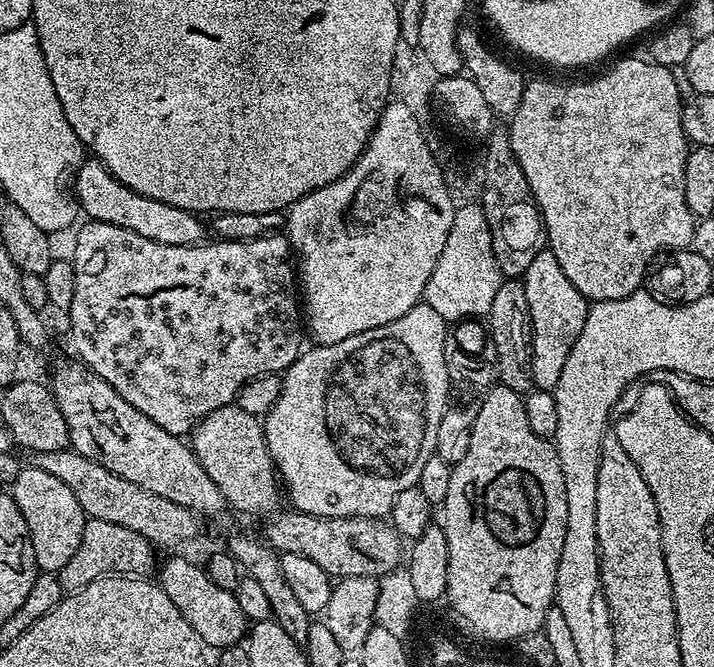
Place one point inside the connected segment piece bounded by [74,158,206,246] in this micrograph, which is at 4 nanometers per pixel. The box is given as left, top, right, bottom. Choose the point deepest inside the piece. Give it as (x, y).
(98, 194)

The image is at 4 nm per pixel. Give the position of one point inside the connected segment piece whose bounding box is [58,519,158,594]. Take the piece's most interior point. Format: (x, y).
(105, 549)

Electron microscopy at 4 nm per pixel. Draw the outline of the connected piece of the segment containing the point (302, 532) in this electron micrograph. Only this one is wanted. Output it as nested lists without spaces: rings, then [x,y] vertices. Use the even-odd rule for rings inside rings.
[[[295,510],[287,511],[269,515],[263,521],[265,524],[262,540],[277,553],[302,554],[302,558],[310,558],[310,562],[318,562],[318,566],[322,566],[322,570],[330,578],[356,575],[381,578],[401,567],[402,552],[400,556],[399,548],[402,537],[391,523],[385,522],[383,519],[361,520],[358,516],[315,516]]]

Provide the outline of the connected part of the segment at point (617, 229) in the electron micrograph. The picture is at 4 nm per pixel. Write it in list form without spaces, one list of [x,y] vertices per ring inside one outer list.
[[[651,59],[620,60],[609,72],[596,76],[593,80],[580,80],[577,84],[559,84],[556,80],[532,80],[524,85],[522,102],[518,102],[515,112],[511,113],[512,124],[507,125],[510,146],[517,158],[518,166],[526,176],[533,198],[540,209],[543,220],[543,235],[547,247],[558,258],[558,266],[562,266],[562,274],[578,286],[578,290],[589,302],[617,300],[626,298],[637,291],[645,283],[649,264],[655,256],[665,250],[687,248],[691,245],[692,235],[697,217],[693,216],[690,206],[686,206],[684,193],[684,171],[686,158],[690,151],[690,141],[683,132],[681,112],[682,99],[680,88],[676,85],[677,73],[660,64],[653,64]]]

